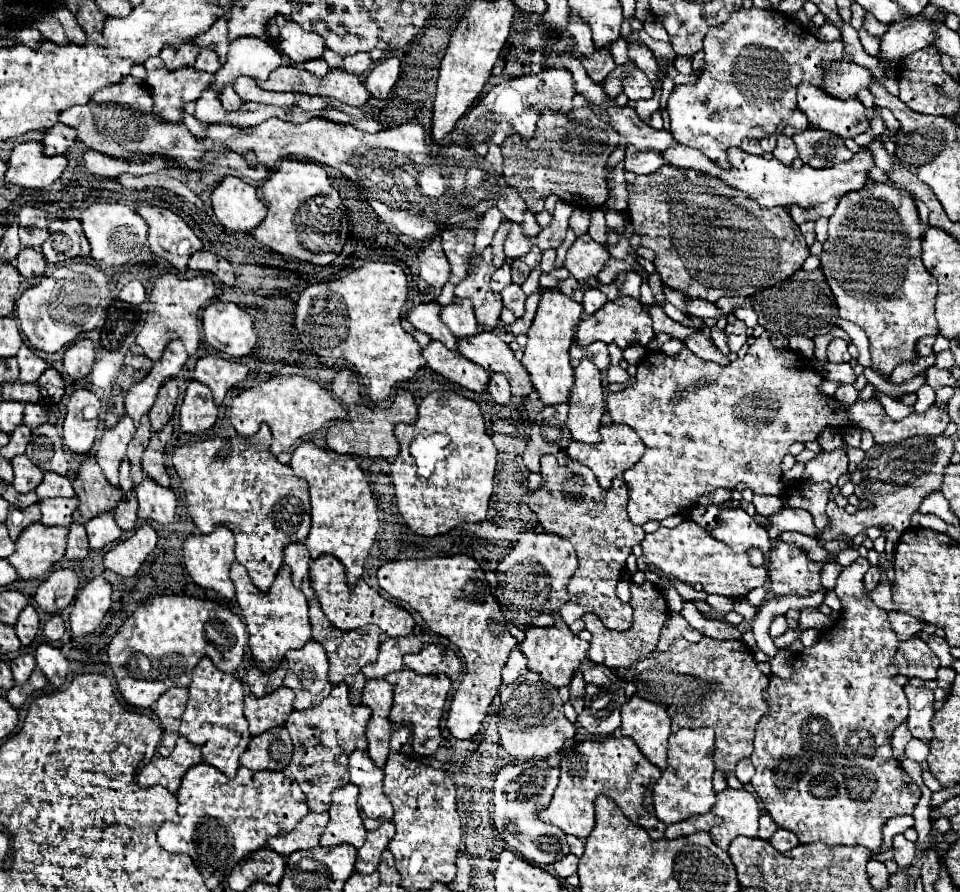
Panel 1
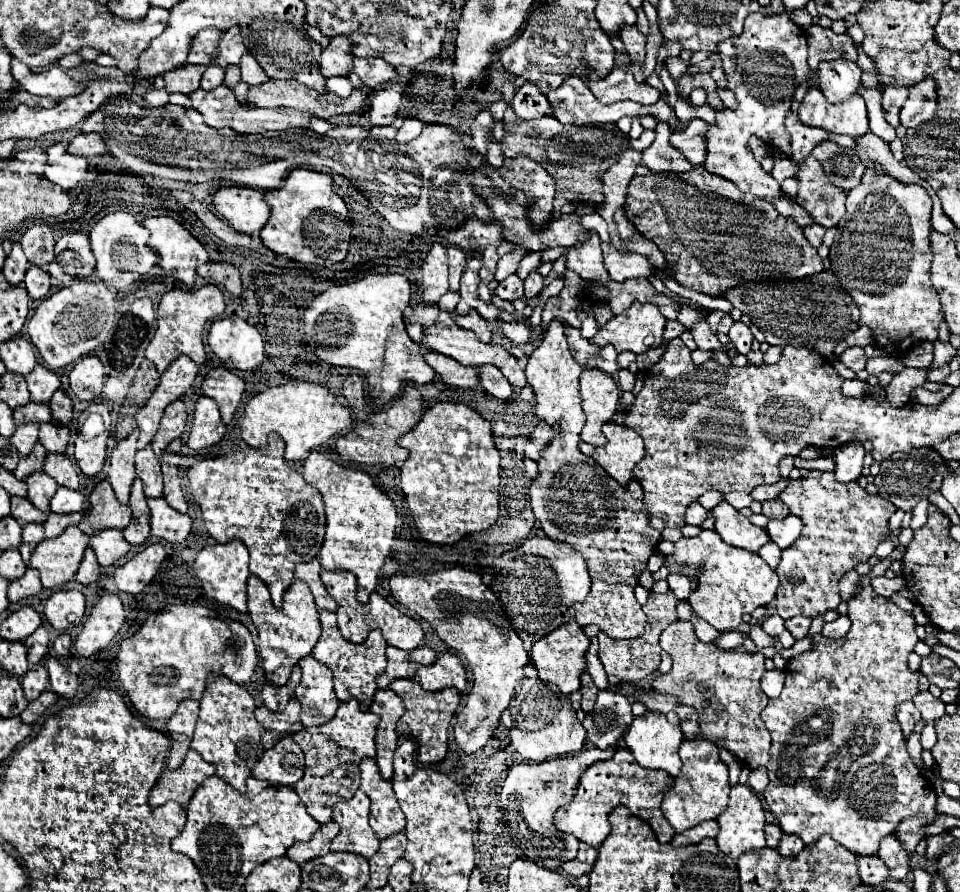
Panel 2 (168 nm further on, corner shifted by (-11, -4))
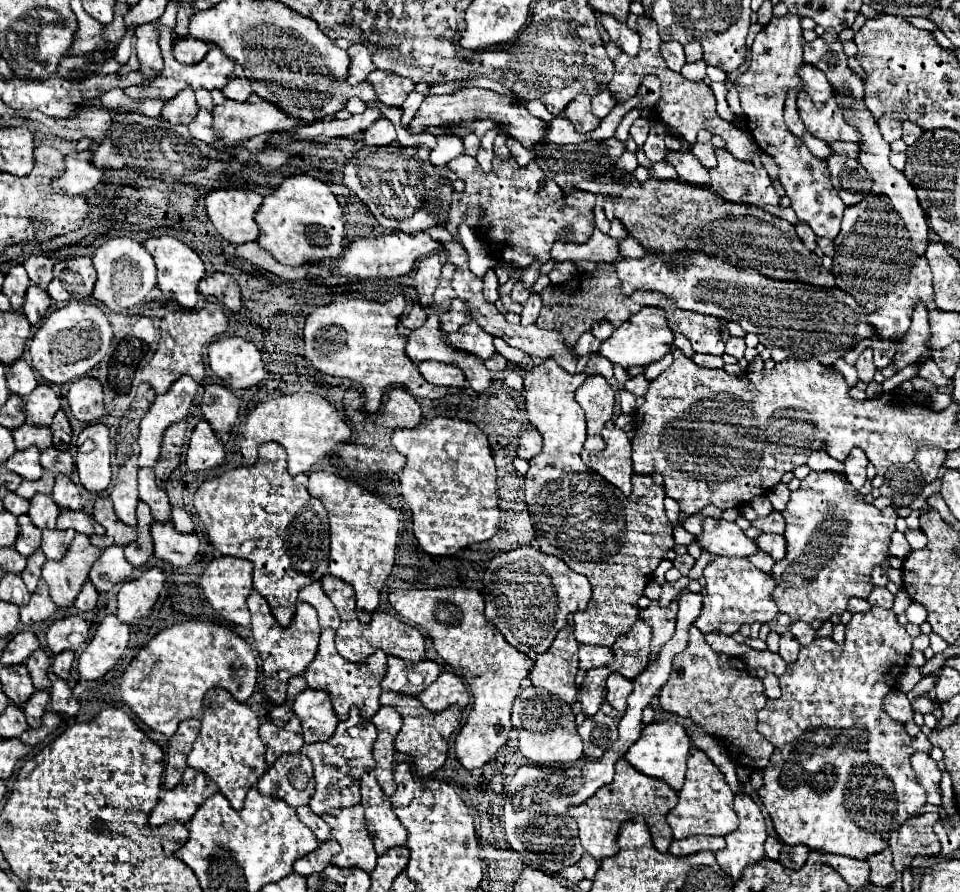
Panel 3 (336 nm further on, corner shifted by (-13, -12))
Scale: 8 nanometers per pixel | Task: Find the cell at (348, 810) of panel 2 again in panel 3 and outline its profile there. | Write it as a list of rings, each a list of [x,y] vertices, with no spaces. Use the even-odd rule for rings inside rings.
[[[354,805],[346,809],[332,809],[324,813],[322,819],[330,825],[332,837],[342,847],[342,851],[332,857],[332,865],[358,867],[370,873],[376,867],[378,855],[364,825],[364,807]]]

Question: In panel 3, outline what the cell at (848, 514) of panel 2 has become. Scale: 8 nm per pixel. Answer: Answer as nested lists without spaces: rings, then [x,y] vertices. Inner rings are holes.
[[[812,471],[806,479],[802,479],[800,489],[790,493],[790,501],[782,515],[786,519],[784,537],[788,549],[786,557],[782,561],[776,561],[772,569],[772,577],[776,581],[774,601],[780,613],[786,613],[792,623],[804,621],[812,629],[818,629],[832,615],[842,615],[846,611],[850,597],[866,599],[868,593],[874,589],[874,585],[870,583],[870,575],[872,569],[888,557],[890,535],[894,533],[898,513],[892,507],[880,511],[874,505],[868,505],[864,497],[856,489],[852,489],[852,485],[848,485],[848,481],[842,481],[838,477],[838,473]]]

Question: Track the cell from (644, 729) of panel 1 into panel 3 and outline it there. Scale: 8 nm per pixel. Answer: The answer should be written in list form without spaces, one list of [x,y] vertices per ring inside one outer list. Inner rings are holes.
[[[652,721],[642,729],[640,739],[626,751],[626,759],[634,769],[648,777],[656,777],[666,781],[674,791],[680,791],[684,785],[684,771],[686,771],[686,757],[690,751],[690,739],[680,723],[666,723],[666,721]]]

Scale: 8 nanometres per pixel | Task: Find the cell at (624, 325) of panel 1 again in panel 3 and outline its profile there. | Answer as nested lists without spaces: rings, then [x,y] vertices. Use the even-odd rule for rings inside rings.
[[[642,307],[636,315],[632,315],[628,321],[624,321],[614,333],[612,337],[608,337],[602,345],[598,355],[610,359],[614,365],[620,365],[624,369],[630,369],[634,365],[650,365],[654,361],[660,361],[672,347],[672,339],[674,333],[670,331],[668,323],[666,323],[666,315],[662,309],[658,307]]]

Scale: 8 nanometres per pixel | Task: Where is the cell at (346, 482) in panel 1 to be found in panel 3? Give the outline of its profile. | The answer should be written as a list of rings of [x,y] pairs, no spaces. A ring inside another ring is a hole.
[[[314,471],[308,475],[308,481],[310,495],[318,497],[324,503],[330,519],[328,573],[338,579],[344,579],[354,587],[358,611],[376,611],[380,603],[380,589],[394,567],[394,555],[398,550],[398,513],[390,505],[386,505],[378,495],[332,473]]]

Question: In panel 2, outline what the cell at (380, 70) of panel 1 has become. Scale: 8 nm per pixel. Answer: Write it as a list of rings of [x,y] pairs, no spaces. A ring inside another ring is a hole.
[[[386,85],[382,91],[374,91],[370,95],[370,111],[368,111],[372,127],[392,125],[394,119],[398,117],[400,99],[402,99],[400,85]]]

